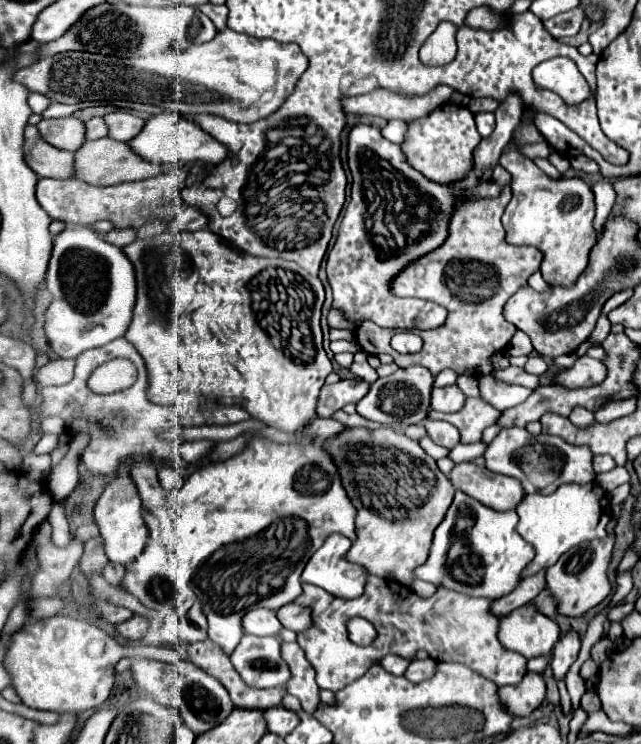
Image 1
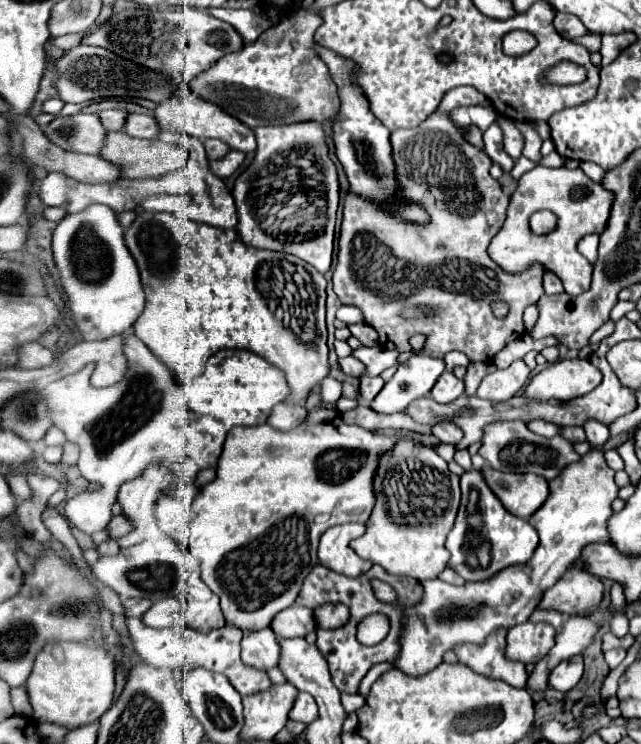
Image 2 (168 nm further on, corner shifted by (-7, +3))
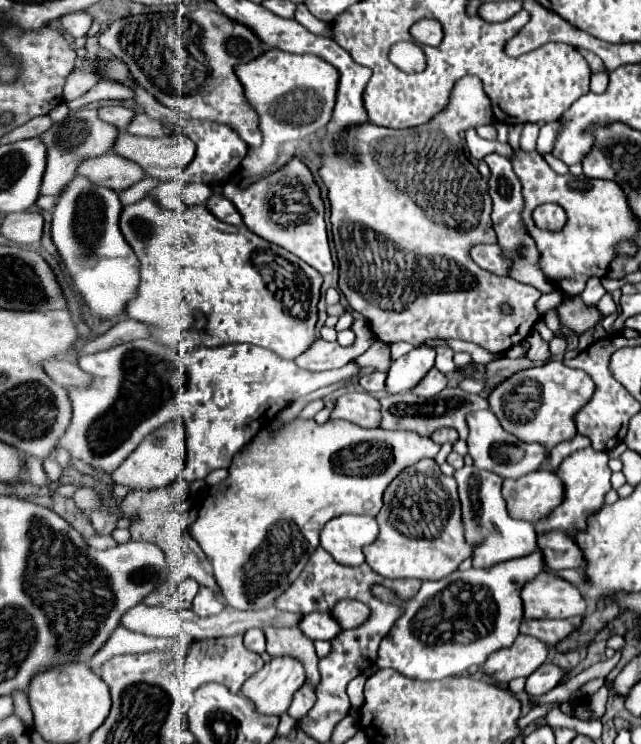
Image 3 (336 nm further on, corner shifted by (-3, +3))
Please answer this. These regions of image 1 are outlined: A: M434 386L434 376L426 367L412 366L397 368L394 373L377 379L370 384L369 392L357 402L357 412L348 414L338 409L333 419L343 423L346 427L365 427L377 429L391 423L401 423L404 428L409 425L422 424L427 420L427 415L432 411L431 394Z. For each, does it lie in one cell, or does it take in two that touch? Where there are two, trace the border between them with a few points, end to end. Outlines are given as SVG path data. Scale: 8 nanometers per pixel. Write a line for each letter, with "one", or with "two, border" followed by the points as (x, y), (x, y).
A: two, border (356, 413), (370, 420), (383, 425)

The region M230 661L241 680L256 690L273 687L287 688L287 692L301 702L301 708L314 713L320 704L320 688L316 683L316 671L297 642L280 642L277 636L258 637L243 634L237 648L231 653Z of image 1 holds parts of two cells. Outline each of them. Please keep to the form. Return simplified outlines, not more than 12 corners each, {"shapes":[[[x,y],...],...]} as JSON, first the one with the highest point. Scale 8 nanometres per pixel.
{"shapes":[[[243,634],[230,661],[256,690],[292,674],[277,636]],[[281,642],[292,674],[287,692],[312,714],[316,671],[297,642]]]}

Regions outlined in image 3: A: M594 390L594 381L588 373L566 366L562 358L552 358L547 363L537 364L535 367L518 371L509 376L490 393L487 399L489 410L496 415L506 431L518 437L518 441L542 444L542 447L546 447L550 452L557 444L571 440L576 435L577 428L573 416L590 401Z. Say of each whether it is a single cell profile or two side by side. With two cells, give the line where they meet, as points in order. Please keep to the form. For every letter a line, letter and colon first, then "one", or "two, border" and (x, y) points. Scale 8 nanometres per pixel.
A: one

